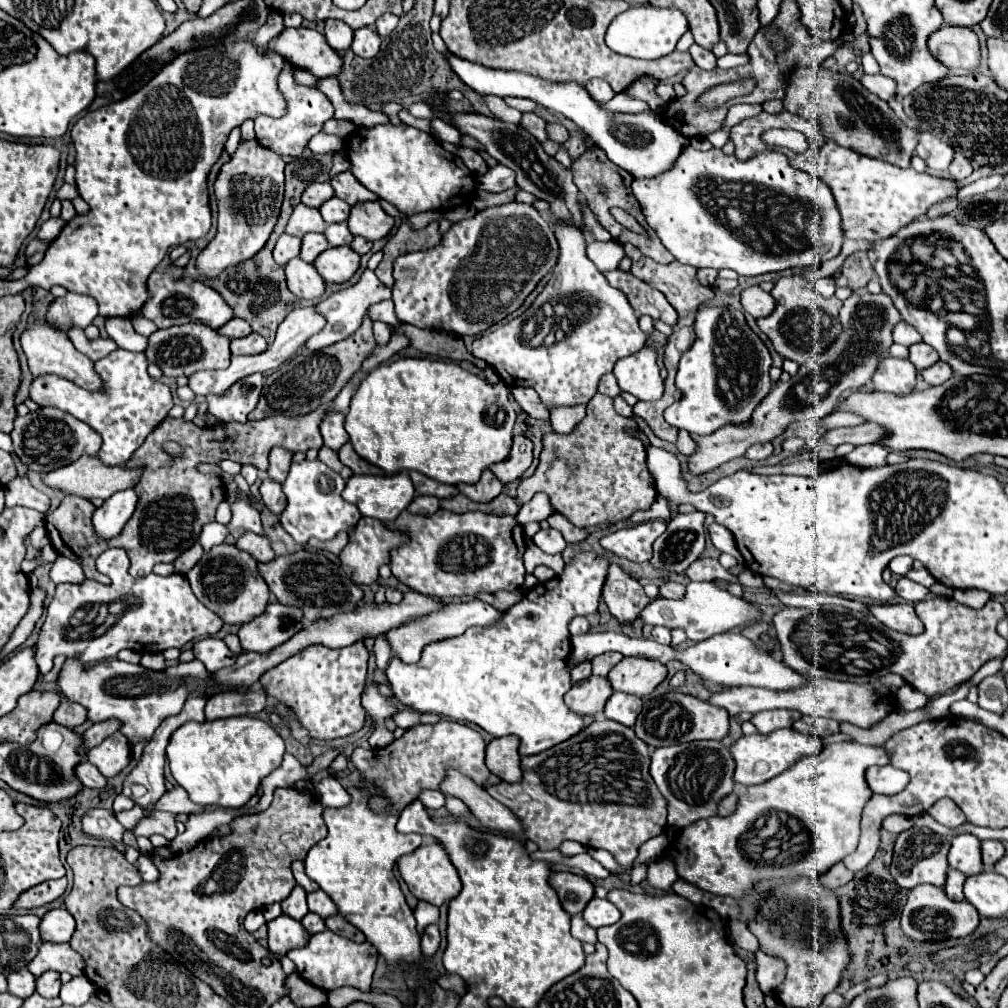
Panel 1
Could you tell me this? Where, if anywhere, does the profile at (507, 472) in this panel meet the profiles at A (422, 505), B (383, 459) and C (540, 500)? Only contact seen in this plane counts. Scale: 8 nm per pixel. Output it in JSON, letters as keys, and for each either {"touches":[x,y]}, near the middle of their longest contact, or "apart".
{"A":"apart","B":{"touches":[507,454]},"C":"apart"}

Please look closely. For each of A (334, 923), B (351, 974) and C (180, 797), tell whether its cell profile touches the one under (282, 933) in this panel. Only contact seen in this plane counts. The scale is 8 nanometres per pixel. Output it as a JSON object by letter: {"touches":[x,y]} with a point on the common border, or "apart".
{"A":"apart","B":{"touches":[299,947]},"C":"apart"}

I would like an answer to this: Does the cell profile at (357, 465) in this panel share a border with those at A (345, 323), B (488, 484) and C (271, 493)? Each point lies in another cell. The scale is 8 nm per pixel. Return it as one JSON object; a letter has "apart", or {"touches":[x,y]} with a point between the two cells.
{"A":"apart","B":"apart","C":"apart"}

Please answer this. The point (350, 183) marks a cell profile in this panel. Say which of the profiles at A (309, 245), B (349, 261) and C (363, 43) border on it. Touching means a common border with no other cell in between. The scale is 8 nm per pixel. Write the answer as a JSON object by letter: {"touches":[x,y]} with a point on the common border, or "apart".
{"A":"apart","B":"apart","C":"apart"}

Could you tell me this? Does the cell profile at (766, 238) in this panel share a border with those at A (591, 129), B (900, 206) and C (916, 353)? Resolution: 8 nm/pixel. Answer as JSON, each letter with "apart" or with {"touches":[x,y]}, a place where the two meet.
{"A":{"touches":[666,171]},"B":{"touches":[837,209]},"C":"apart"}

